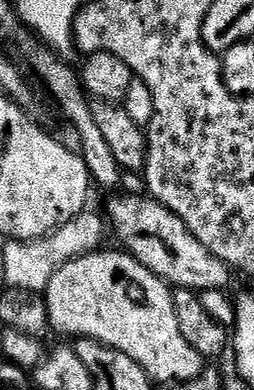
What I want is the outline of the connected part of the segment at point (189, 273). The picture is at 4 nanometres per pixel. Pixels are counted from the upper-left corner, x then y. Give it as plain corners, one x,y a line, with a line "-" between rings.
124,194
122,196
124,197
112,208
110,224
111,227
112,224
116,227
117,238
125,244
121,245
131,255
135,256
138,262
142,262
142,266
146,266
161,280
180,290
199,294
206,290
214,290
215,288
224,290
229,287
227,284
231,282
232,276
234,277
233,269
223,264
214,254
210,254
206,250
206,246
202,246
202,242
198,242
198,238
194,238
194,234
184,225
182,218
178,218
165,204
161,204
159,200
151,198
143,200
143,195
140,194

